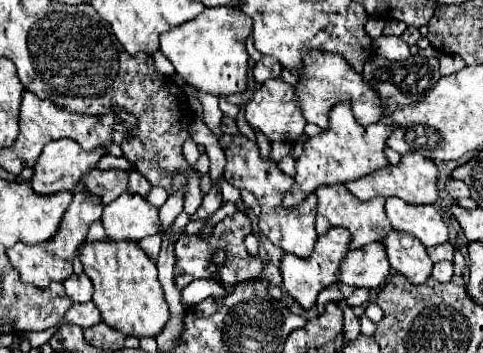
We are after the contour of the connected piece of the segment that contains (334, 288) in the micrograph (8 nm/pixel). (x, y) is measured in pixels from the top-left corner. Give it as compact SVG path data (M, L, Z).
M333 283L333 285L325 287L325 291L323 291L323 293L319 293L317 307L319 307L319 311L323 311L323 305L325 305L325 303L329 303L329 301L337 303L337 301L341 301L341 299L343 299L343 293L339 291L339 285L337 285L337 283Z

